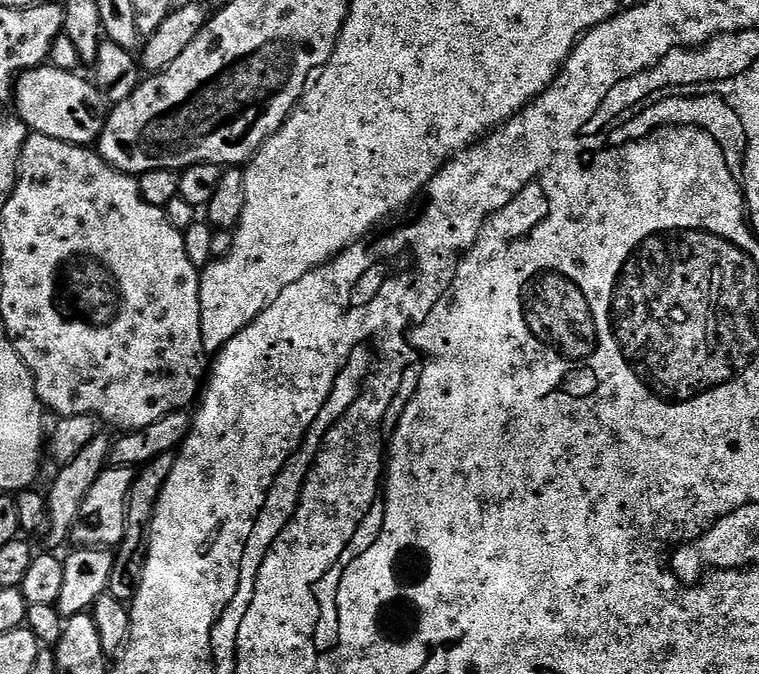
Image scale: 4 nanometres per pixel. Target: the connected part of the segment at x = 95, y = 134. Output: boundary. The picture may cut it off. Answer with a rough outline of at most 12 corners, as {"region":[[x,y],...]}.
{"region":[[79,71],[21,72],[15,115],[35,135],[95,145],[106,101]]}

